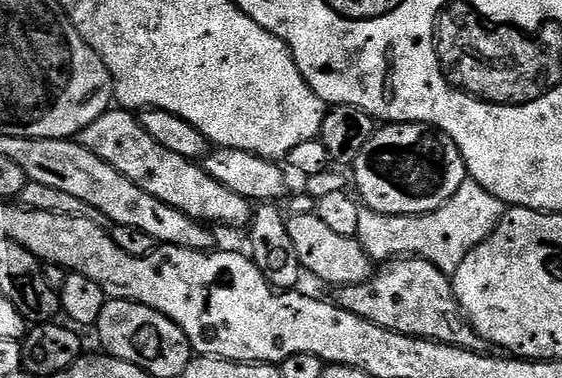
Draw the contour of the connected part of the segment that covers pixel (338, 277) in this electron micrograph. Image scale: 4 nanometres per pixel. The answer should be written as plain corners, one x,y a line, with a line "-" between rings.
314,212
309,214
288,215
286,217
289,239
297,250
297,258
301,258
304,273
316,276
323,284
360,284
371,276
373,261
366,250
360,246
358,239
345,234
336,234
326,222

